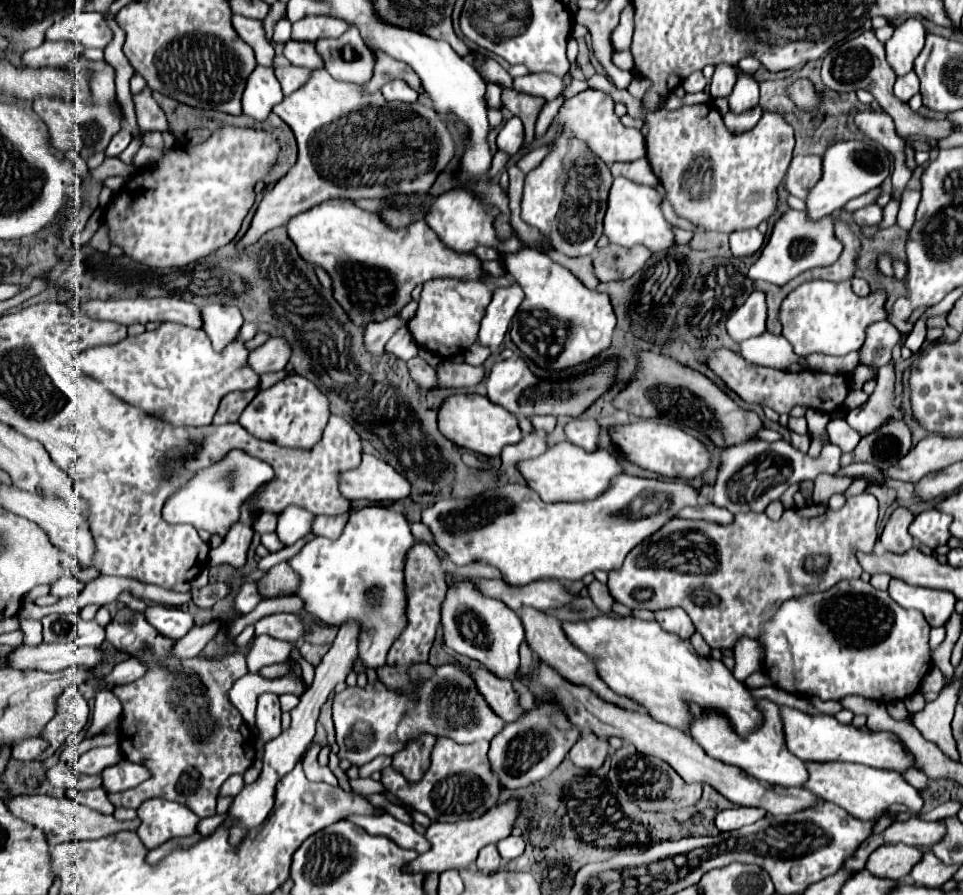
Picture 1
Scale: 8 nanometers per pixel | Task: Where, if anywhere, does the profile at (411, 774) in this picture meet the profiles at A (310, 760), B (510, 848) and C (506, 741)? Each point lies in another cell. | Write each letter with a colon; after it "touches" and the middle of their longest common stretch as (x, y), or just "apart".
A: apart
B: apart
C: apart

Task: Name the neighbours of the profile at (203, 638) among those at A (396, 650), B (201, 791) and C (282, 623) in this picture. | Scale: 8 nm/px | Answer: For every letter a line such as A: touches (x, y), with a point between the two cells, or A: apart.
A: apart
B: touches (178, 657)
C: apart

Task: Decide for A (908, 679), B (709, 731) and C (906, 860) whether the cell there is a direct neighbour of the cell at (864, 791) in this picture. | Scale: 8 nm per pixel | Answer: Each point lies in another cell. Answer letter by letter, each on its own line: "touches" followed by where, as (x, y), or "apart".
A: apart
B: touches (807, 773)
C: apart

